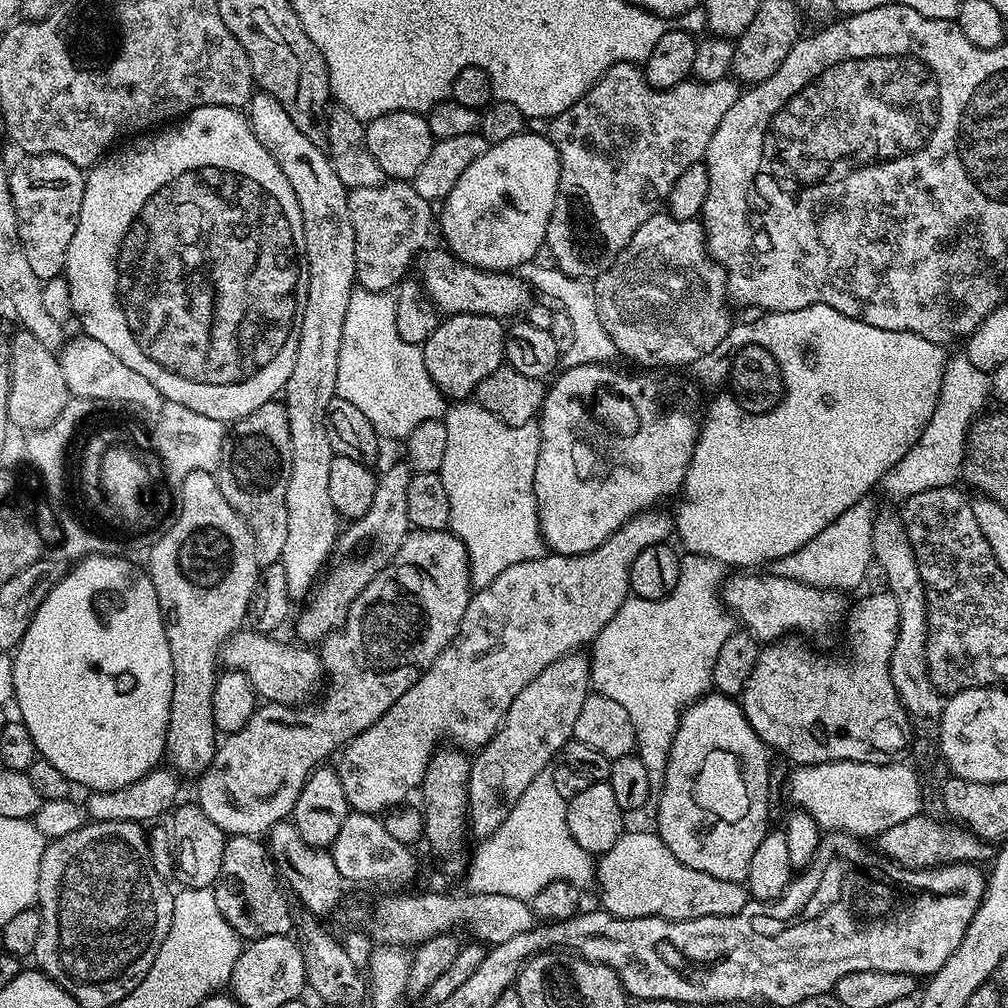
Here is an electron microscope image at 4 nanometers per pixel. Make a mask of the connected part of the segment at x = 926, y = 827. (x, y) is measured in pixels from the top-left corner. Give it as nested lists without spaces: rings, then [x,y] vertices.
[[[921,814],[906,822],[898,822],[898,826],[890,826],[890,830],[875,837],[874,844],[881,856],[902,865],[903,868],[927,869],[929,866],[939,866],[945,862],[981,862],[980,860],[989,859],[989,841],[981,840],[959,823],[947,823],[943,824],[932,816]]]

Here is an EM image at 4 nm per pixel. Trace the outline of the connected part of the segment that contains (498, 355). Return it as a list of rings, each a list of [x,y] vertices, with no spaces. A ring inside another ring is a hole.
[[[449,315],[437,323],[436,329],[422,346],[424,361],[430,378],[449,401],[467,401],[475,393],[482,378],[501,368],[505,363],[505,335],[505,325],[494,316]]]

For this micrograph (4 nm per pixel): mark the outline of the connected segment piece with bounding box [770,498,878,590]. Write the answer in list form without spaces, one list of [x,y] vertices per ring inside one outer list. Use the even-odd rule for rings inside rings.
[[[871,499],[859,500],[846,514],[838,514],[826,530],[814,534],[806,546],[794,550],[788,556],[783,556],[781,560],[773,560],[770,568],[775,575],[785,576],[794,582],[802,582],[807,588],[819,588],[821,590],[841,590],[840,588],[856,588],[864,580],[864,575],[868,572],[868,567],[874,564],[874,533],[878,525],[875,524],[876,508],[871,504]]]

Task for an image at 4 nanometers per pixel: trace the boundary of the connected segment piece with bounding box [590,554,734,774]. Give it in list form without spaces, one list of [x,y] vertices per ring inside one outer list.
[[[685,555],[681,559],[680,577],[672,593],[661,600],[643,600],[640,596],[632,596],[625,600],[623,606],[618,610],[618,614],[614,614],[614,618],[596,637],[591,649],[591,651],[593,650],[593,652],[590,652],[591,683],[597,693],[614,698],[614,702],[621,704],[626,710],[626,714],[630,714],[630,722],[636,727],[640,761],[653,774],[663,773],[664,768],[667,766],[668,751],[672,749],[672,739],[676,736],[676,728],[680,724],[682,709],[709,691],[712,684],[712,667],[718,658],[718,650],[722,650],[722,642],[726,642],[726,638],[734,630],[734,624],[732,624],[731,618],[728,617],[728,612],[724,609],[723,602],[720,601],[720,587],[724,584],[724,571],[726,571],[725,565],[712,556]]]

